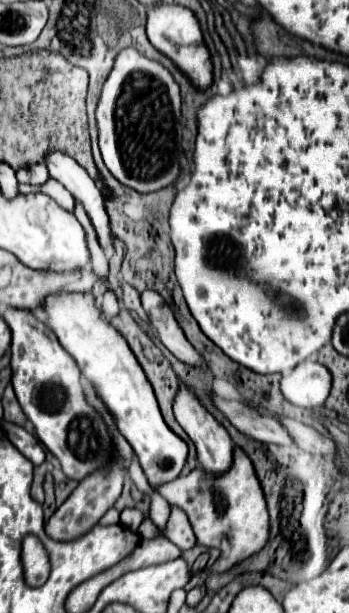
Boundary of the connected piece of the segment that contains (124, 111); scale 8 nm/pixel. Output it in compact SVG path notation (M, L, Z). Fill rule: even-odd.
M124 48L102 88L96 110L100 150L112 176L136 192L156 192L180 174L182 114L180 88L172 74L158 62L144 58L138 50Z

